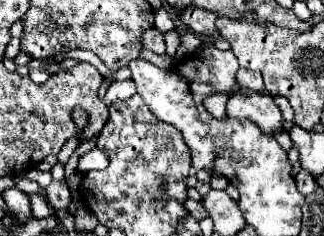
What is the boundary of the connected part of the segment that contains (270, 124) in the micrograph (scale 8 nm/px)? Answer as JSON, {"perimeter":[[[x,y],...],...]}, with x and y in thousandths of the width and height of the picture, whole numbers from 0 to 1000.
{"perimeter":[[[731,373],[707,398],[701,492],[738,508],[781,508],[806,534],[806,551],[818,551],[818,568],[873,551],[873,492],[843,415],[830,398],[775,390],[762,373]]]}

